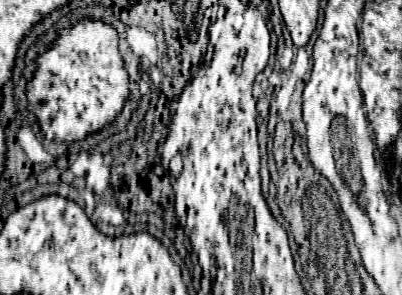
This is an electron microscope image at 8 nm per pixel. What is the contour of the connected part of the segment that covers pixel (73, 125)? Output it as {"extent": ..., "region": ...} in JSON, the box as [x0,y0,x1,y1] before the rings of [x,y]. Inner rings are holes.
{"extent":[27,19,129,143],"region":[[[85,19],[69,29],[63,29],[55,45],[37,59],[37,71],[31,83],[27,85],[27,95],[29,95],[29,109],[37,117],[39,127],[47,139],[61,139],[67,143],[79,141],[89,133],[107,127],[123,109],[129,97],[129,77],[127,71],[123,69],[117,43],[119,39],[115,27],[105,25],[101,21]]]}

